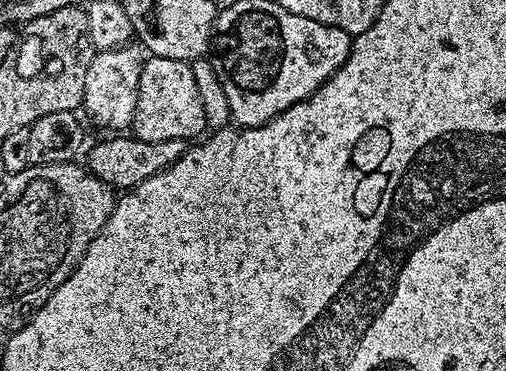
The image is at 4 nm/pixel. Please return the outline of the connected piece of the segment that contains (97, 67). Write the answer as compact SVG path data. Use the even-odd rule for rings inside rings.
M136 44L93 53L90 68L86 72L83 109L88 110L89 116L98 125L105 126L108 132L124 132L131 127L138 100L138 80L142 76L145 61L145 51Z

